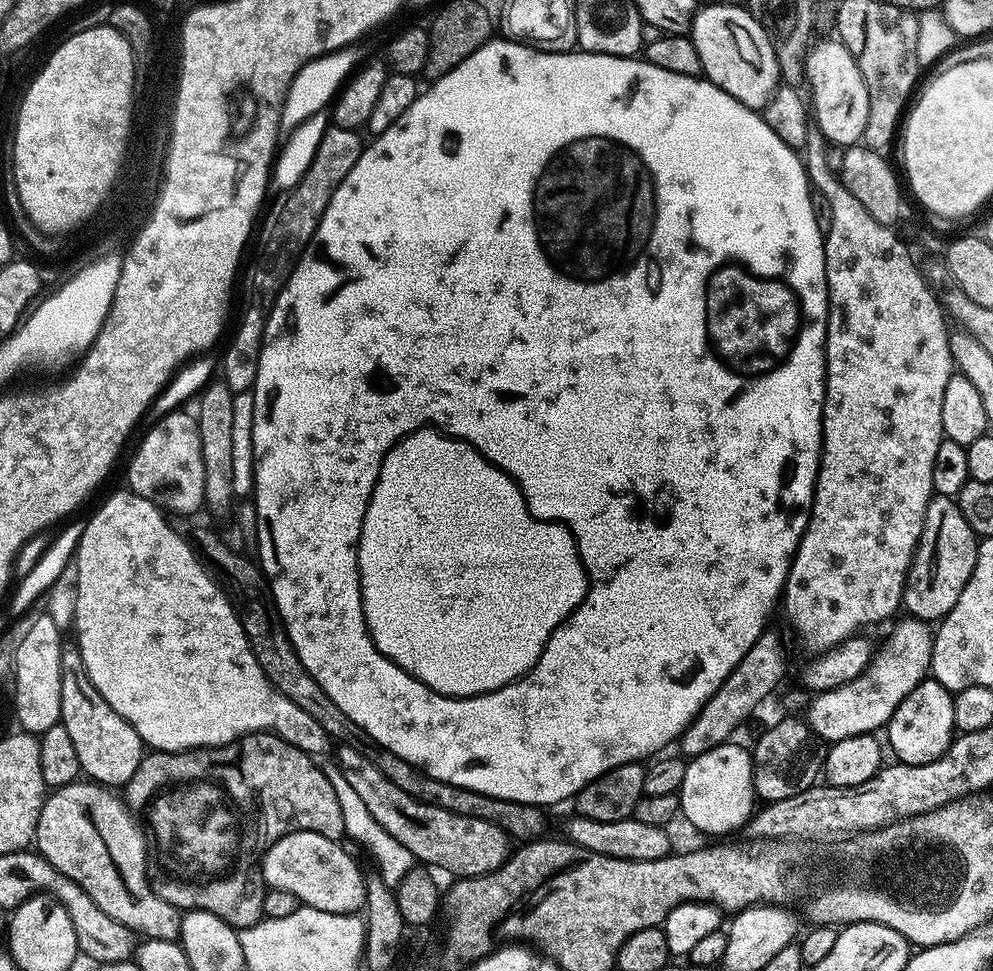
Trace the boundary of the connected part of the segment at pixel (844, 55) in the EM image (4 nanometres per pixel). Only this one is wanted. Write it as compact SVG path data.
M839 39L824 40L809 51L804 62L806 88L812 91L810 96L810 112L820 125L827 143L838 143L845 146L856 146L863 141L866 130L866 114L870 114L870 98L866 94L866 82L862 82L862 74L856 65L856 57L852 56L845 44Z

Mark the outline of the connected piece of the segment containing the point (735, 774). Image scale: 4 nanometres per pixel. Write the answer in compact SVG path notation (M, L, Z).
M725 742L714 746L714 750L706 750L706 754L691 757L686 763L686 778L682 778L679 790L680 816L688 819L700 832L705 832L712 838L724 838L727 832L740 828L749 823L758 804L756 787L752 781L752 754L751 751L737 742Z

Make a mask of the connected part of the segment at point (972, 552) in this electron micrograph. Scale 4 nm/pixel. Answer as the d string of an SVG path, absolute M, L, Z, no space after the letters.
M933 495L924 515L922 534L916 544L916 553L912 556L912 564L908 568L908 577L904 583L903 611L909 617L916 617L927 622L939 622L946 614L950 614L950 610L954 610L954 602L958 602L958 594L962 594L974 570L977 547L976 531L970 526L970 522L966 522L959 503L950 496Z

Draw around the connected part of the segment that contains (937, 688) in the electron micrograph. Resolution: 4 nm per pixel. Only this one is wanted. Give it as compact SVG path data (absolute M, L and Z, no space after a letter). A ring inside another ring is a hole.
M925 678L910 690L893 716L888 720L888 744L897 761L901 764L925 764L934 762L943 756L945 750L952 745L956 723L954 722L953 693L937 680Z

